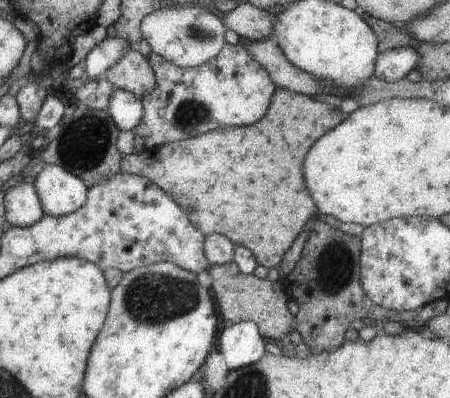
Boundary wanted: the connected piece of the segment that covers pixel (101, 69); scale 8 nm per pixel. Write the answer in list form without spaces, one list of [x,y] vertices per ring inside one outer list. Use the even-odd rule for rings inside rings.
[[[107,35],[87,54],[85,72],[88,77],[92,79],[103,77],[105,71],[110,69],[132,46],[128,40]]]

